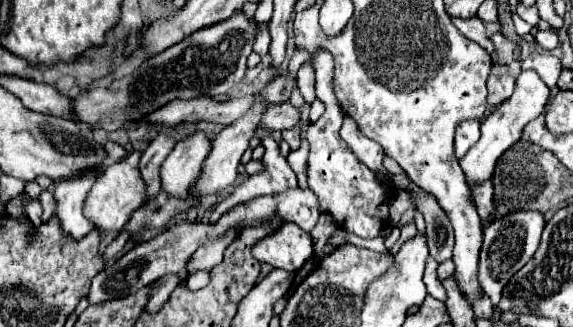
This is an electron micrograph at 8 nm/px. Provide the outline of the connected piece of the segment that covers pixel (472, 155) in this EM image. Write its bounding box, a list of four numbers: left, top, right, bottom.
[460,70,548,183]

